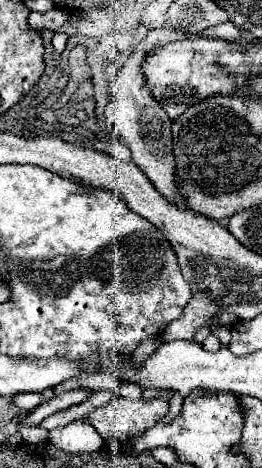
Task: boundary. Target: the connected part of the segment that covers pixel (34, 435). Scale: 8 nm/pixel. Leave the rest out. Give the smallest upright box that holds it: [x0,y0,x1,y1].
[21,426,47,444]

